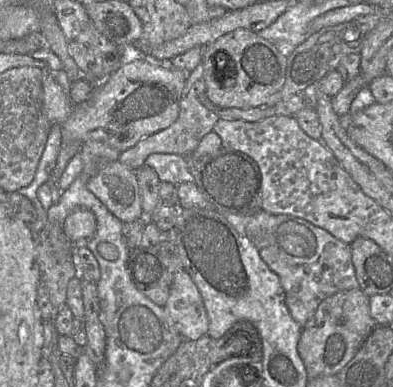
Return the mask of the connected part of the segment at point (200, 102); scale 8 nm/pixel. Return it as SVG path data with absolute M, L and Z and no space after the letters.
M201 62L193 71L188 73L181 94L179 115L176 121L166 129L141 139L131 148L121 152L118 160L130 169L137 170L144 165L146 158L153 153L192 154L202 138L213 130L215 123L219 120L217 114L205 107L205 94L204 66Z

